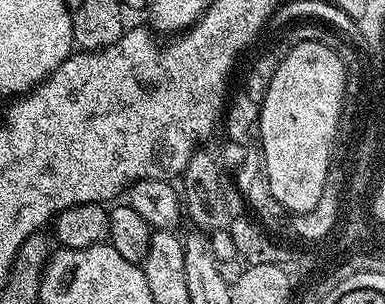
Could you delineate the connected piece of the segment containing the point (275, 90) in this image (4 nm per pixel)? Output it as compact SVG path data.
M317 42L295 44L283 56L281 64L271 79L270 87L259 104L261 115L259 114L255 126L257 131L261 130L259 152L265 159L267 181L274 200L286 212L294 215L305 214L315 209L323 194L329 162L335 155L333 138L338 138L337 127L340 124L342 107L347 96L345 76L347 70L343 61L326 45Z

